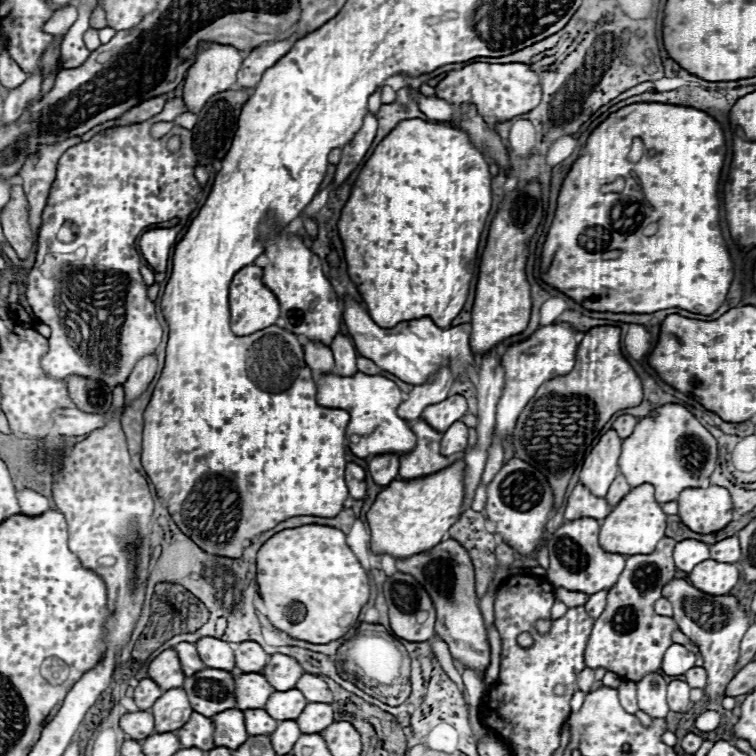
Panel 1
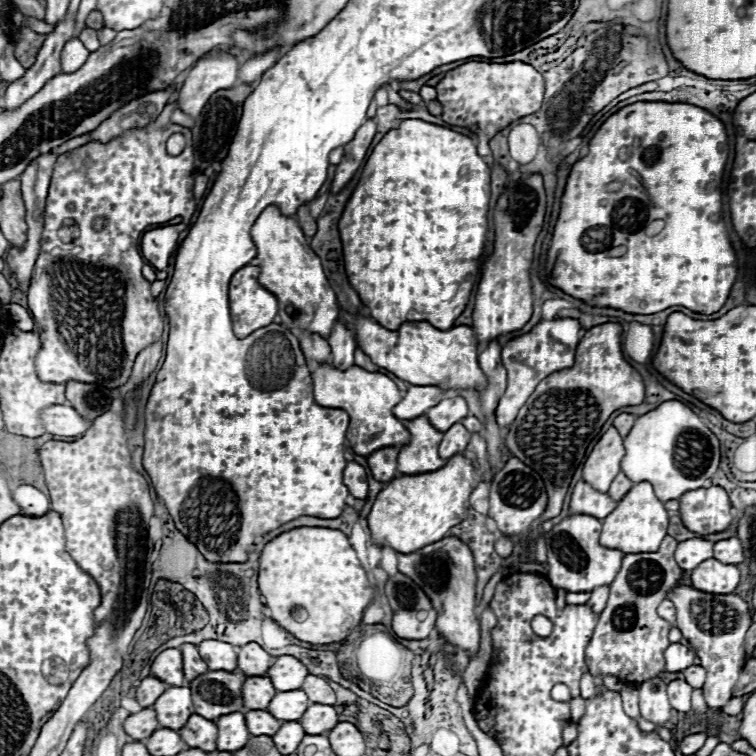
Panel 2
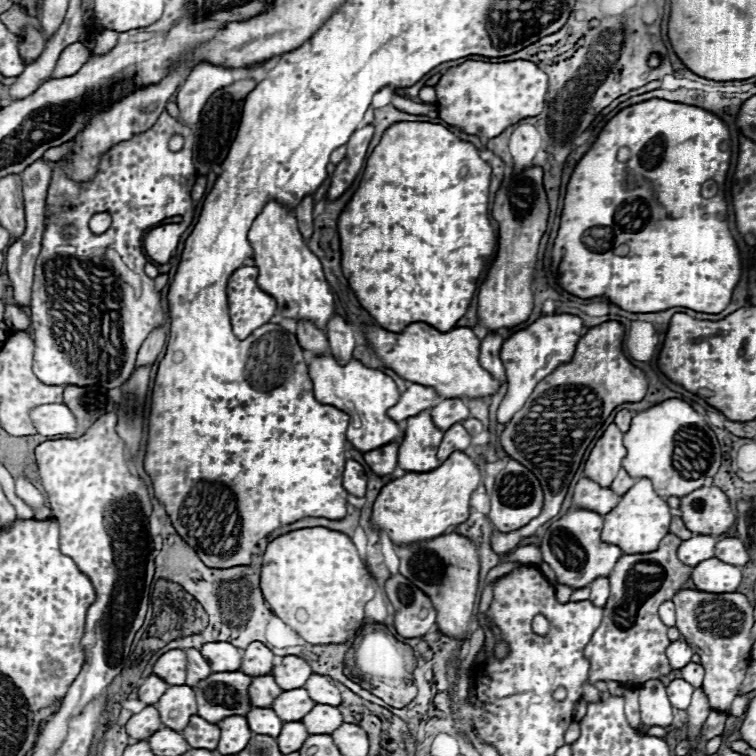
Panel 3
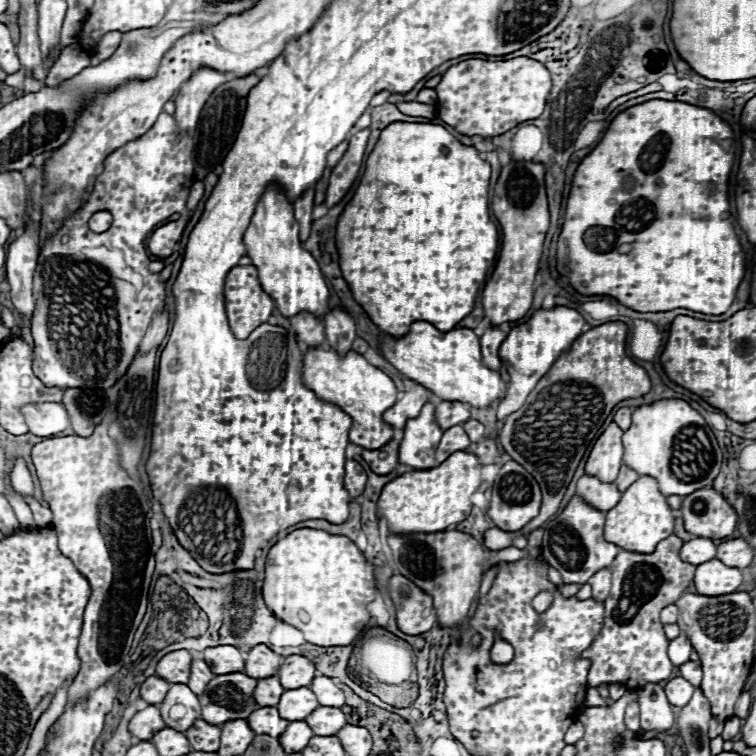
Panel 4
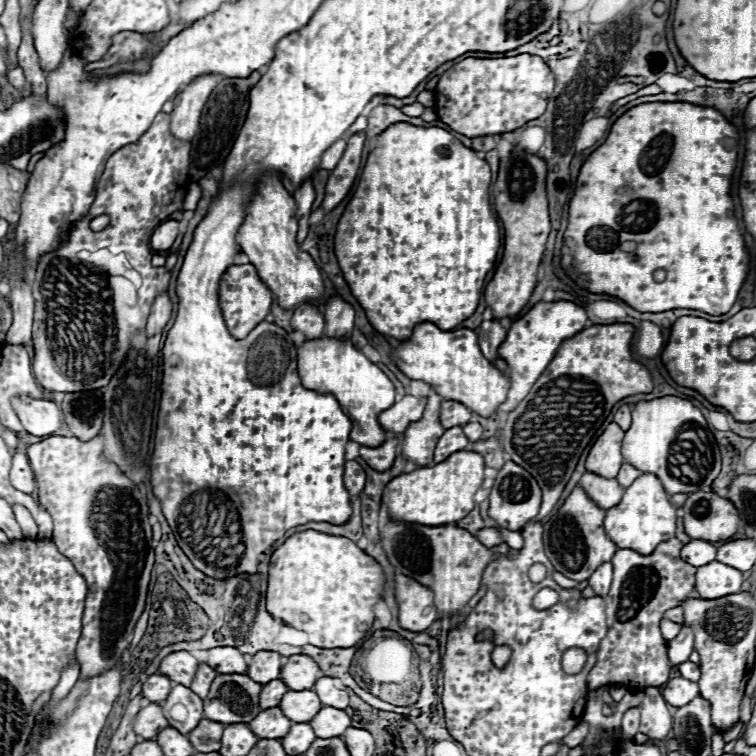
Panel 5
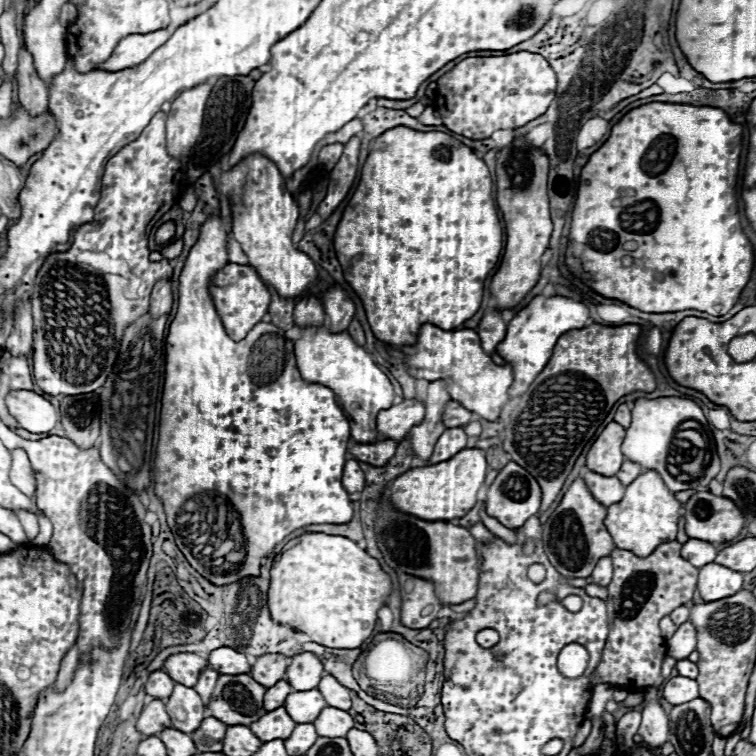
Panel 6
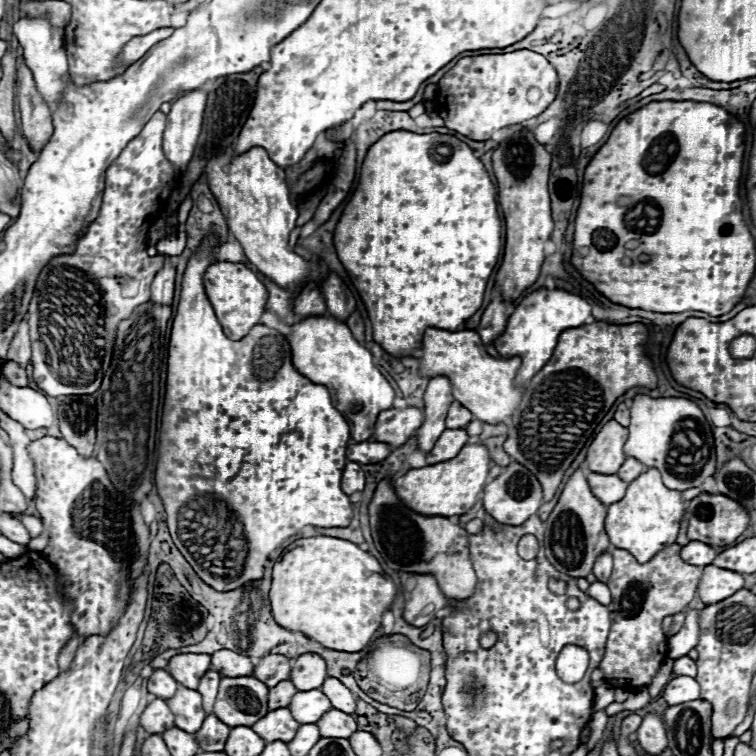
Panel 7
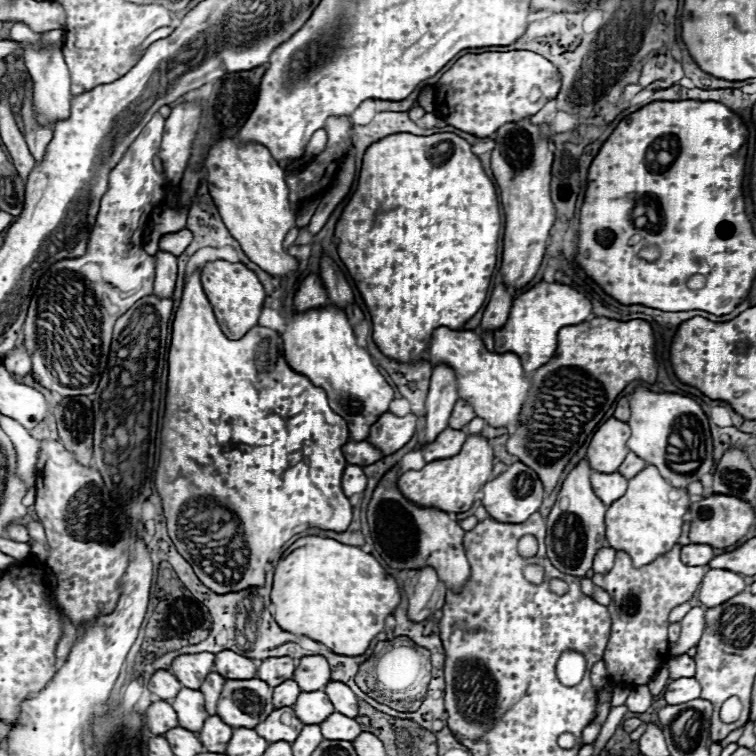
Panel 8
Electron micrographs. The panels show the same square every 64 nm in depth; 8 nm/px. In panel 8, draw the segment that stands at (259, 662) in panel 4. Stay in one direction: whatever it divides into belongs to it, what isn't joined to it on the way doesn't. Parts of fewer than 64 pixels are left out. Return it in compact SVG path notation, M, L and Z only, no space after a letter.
M290 656L266 658L262 660L262 666L258 668L258 678L264 680L270 688L276 688L284 680L290 680L294 676L294 670L296 670L296 664Z

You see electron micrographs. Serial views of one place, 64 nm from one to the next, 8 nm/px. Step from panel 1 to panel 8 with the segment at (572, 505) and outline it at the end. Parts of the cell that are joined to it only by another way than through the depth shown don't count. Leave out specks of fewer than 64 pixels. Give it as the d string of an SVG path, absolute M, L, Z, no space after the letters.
M592 472L590 478L592 478L592 488L594 488L596 496L604 504L612 504L614 500L618 500L620 496L624 496L624 492L626 492L628 480L620 472L612 472L612 474Z

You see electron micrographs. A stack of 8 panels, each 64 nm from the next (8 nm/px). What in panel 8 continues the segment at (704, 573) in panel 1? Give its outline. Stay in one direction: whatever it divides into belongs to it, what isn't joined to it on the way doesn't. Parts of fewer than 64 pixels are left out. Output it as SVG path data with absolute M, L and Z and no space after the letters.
M712 568L706 572L706 576L700 584L698 598L704 608L714 608L714 606L720 606L726 600L734 598L736 594L744 592L744 588L746 588L746 584L740 574Z

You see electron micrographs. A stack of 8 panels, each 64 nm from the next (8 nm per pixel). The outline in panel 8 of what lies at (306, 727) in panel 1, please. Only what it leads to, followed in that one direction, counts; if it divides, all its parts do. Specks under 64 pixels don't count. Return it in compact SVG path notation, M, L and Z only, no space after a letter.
M334 712L332 716L328 716L328 720L324 720L324 724L320 724L322 734L326 740L346 740L346 742L354 742L356 736L360 736L362 728L356 720L348 718L348 716L340 716L338 712Z

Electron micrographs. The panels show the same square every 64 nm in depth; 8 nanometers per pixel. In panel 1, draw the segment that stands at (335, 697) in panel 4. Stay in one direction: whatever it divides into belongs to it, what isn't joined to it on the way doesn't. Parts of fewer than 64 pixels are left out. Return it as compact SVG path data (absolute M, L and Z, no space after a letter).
M304 674L298 684L298 690L302 690L302 694L306 696L308 702L324 702L324 704L332 704L332 692L328 690L326 682L316 676L316 674Z

